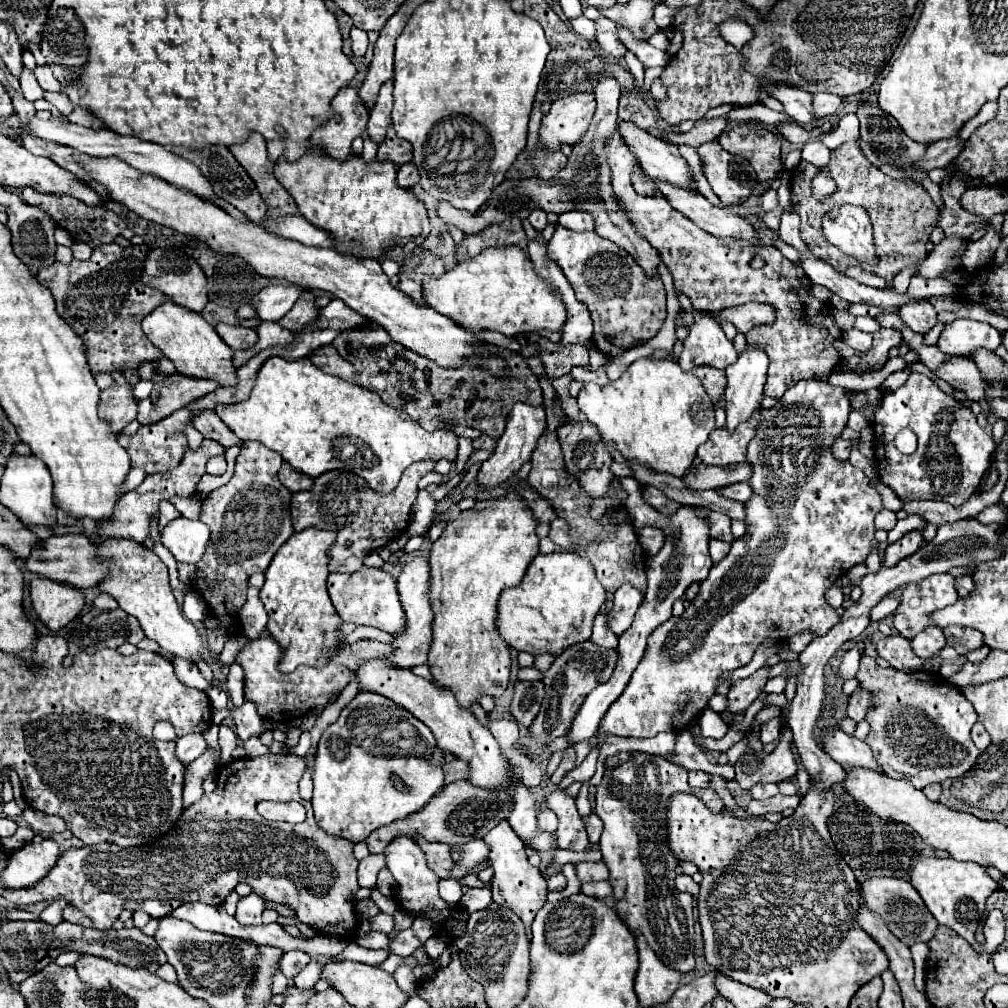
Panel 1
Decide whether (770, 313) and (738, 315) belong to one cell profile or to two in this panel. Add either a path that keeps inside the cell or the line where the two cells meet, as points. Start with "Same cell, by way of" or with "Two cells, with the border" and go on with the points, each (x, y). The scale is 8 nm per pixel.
Same cell, by way of (754, 312)

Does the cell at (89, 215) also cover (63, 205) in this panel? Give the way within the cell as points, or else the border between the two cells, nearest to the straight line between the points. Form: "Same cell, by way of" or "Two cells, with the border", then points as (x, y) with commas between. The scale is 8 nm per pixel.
Same cell, by way of (76, 214)

